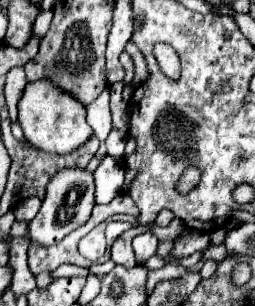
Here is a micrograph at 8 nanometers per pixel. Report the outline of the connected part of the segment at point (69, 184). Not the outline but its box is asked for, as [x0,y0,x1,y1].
[28,168,94,244]

